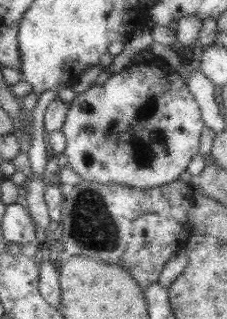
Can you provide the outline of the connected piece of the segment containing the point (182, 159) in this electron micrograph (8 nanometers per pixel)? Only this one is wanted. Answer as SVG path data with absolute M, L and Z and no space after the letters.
M141 63L131 64L120 73L112 74L102 86L94 84L88 90L83 93L77 93L77 95L74 101L71 102L72 106L68 110L61 131L66 137L66 148L63 150L63 153L68 158L67 164L74 172L81 176L82 180L101 182L102 184L116 182L116 184L126 184L126 186L132 186L132 188L154 188L154 186L162 186L186 176L186 170L190 160L192 160L192 156L199 153L200 132L204 128L204 121L202 120L198 103L196 103L186 83L182 81L182 78L175 69L168 66L148 66Z

